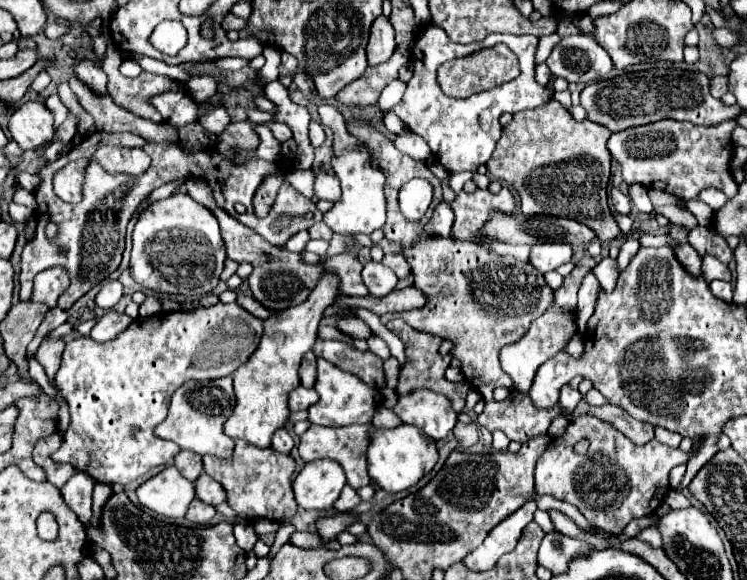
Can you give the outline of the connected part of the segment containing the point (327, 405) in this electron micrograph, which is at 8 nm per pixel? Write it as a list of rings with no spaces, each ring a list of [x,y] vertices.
[[[317,359],[317,385],[315,391],[319,393],[319,403],[309,407],[309,421],[323,427],[345,427],[353,423],[369,423],[375,405],[377,405],[377,389],[365,385],[353,373],[345,373],[335,365],[329,365],[325,359]]]

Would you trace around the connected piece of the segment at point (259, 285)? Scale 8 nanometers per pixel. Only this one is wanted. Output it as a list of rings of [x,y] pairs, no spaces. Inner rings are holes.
[[[187,181],[185,187],[187,187],[187,193],[195,201],[201,201],[201,205],[209,207],[213,211],[213,215],[217,217],[217,221],[221,225],[223,241],[227,245],[227,257],[237,259],[239,263],[253,265],[253,273],[249,275],[249,287],[253,291],[253,297],[259,303],[263,303],[267,309],[283,311],[283,309],[289,309],[289,307],[303,303],[309,297],[309,293],[315,289],[317,281],[321,279],[321,273],[323,273],[321,265],[303,263],[299,253],[291,253],[285,247],[273,247],[271,243],[257,237],[257,233],[253,233],[253,229],[241,225],[237,219],[227,215],[223,209],[217,209],[217,205],[213,205],[211,189],[209,189],[209,185],[205,185],[205,181]]]

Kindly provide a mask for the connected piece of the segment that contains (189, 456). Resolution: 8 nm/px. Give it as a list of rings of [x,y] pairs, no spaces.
[[[181,451],[175,457],[175,467],[189,479],[189,481],[197,481],[197,477],[203,473],[203,461],[201,455],[193,453],[193,451]]]

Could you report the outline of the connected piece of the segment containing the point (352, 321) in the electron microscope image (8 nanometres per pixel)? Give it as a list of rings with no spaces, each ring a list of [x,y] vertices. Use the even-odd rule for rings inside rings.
[[[355,315],[339,317],[339,321],[337,321],[337,329],[345,335],[359,339],[367,340],[372,335],[372,331],[367,323],[361,321],[361,319],[355,317]]]

